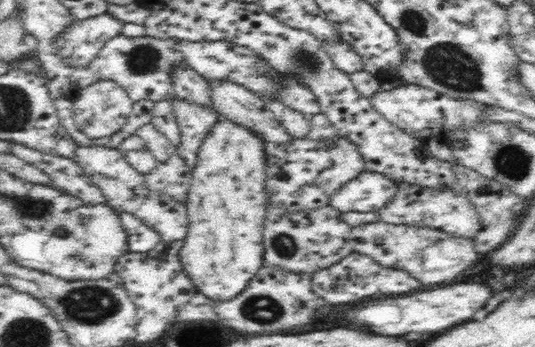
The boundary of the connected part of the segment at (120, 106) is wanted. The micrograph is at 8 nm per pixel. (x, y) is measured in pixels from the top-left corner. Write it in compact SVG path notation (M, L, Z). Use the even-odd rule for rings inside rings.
M97 81L97 83L89 85L87 89L83 89L81 99L75 101L75 115L73 117L75 117L77 129L83 131L91 139L109 137L109 135L117 133L124 126L129 113L131 113L134 103L129 99L127 92L113 81Z

